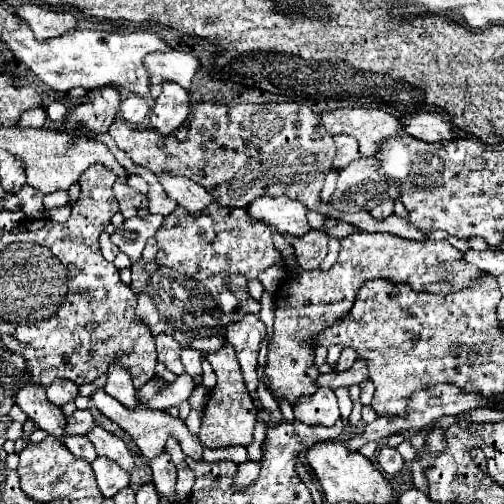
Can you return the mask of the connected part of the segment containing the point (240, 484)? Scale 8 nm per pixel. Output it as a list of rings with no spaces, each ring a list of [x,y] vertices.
[[[244,462],[244,464],[238,464],[238,472],[234,476],[234,488],[238,488],[238,492],[242,492],[242,488],[248,488],[256,478],[258,478],[258,472],[260,472],[260,462]]]

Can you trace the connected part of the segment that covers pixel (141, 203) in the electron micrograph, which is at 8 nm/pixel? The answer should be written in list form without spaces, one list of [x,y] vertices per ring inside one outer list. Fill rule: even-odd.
[[[116,180],[114,184],[114,196],[120,204],[120,212],[124,218],[134,218],[134,216],[148,216],[148,198],[146,194],[130,188],[126,182]]]

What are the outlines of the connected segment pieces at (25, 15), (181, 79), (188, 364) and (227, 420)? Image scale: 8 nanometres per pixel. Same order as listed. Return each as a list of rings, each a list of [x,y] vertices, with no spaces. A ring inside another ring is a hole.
[[[24,4],[16,14],[30,24],[36,40],[50,40],[76,28],[76,20],[70,12],[46,10],[36,4]]]
[[[170,50],[166,54],[146,56],[146,72],[150,76],[150,98],[154,100],[160,94],[162,82],[166,80],[176,82],[188,90],[192,86],[196,70],[198,70],[198,58],[188,52]]]
[[[184,348],[182,350],[182,364],[186,368],[186,372],[194,378],[196,384],[202,382],[202,368],[200,368],[200,360],[202,360],[202,354],[198,350],[192,350],[192,348]]]
[[[222,346],[218,352],[208,354],[206,360],[212,364],[218,382],[210,392],[208,404],[204,408],[204,416],[202,416],[202,426],[198,432],[200,442],[206,448],[226,448],[226,446],[248,446],[252,442],[252,432],[254,432],[254,424],[256,424],[256,408],[254,402],[244,386],[242,380],[242,372],[238,368],[238,358],[232,346]]]

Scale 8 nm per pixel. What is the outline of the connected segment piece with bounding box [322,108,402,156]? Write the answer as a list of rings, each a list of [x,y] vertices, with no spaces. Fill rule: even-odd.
[[[338,108],[332,112],[324,112],[322,114],[322,126],[330,132],[330,134],[350,134],[358,140],[360,146],[360,156],[374,156],[378,142],[382,138],[388,138],[392,134],[398,134],[402,130],[400,122],[396,116],[378,110],[378,108]]]

